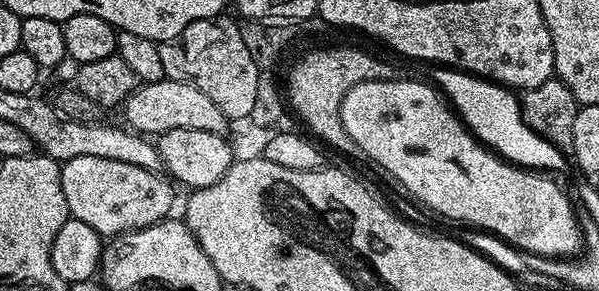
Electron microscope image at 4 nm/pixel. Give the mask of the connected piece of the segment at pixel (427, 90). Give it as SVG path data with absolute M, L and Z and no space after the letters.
M396 77L394 79L365 81L364 83L353 85L353 89L349 89L349 93L345 93L345 97L341 101L341 121L345 125L345 133L349 133L349 137L353 137L353 141L357 141L360 152L364 156L367 154L381 170L388 171L417 202L424 203L429 210L436 211L437 214L444 215L447 219L456 219L459 223L468 223L465 224L468 228L496 235L520 252L530 252L535 257L571 257L575 255L573 254L575 250L580 250L580 226L576 220L575 209L572 206L568 192L564 188L562 191L554 183L554 178L548 177L543 173L536 173L534 170L520 169L514 163L500 157L495 151L485 147L472 135L467 125L449 106L448 100L430 82L418 83L415 79Z

